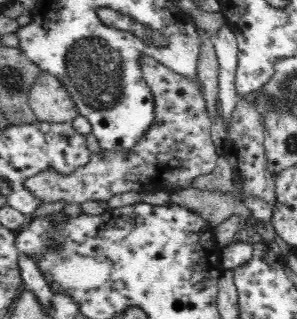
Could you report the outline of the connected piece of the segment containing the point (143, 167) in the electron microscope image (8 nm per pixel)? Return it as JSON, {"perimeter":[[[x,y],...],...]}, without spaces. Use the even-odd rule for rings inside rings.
{"perimeter":[[[140,55],[140,68],[142,68],[143,80],[147,82],[154,98],[154,123],[144,133],[144,136],[130,151],[106,151],[103,156],[91,153],[88,163],[82,167],[76,167],[70,175],[62,175],[59,171],[40,171],[38,175],[32,175],[25,179],[24,186],[30,194],[40,198],[40,202],[66,202],[68,204],[81,204],[84,201],[105,201],[118,193],[126,191],[137,191],[149,193],[164,191],[167,193],[177,192],[184,188],[191,187],[191,181],[200,176],[206,176],[216,167],[218,153],[212,141],[210,127],[212,119],[207,112],[206,99],[203,96],[202,85],[199,78],[190,80],[175,71],[168,69],[164,64],[153,58],[151,55]]]}

